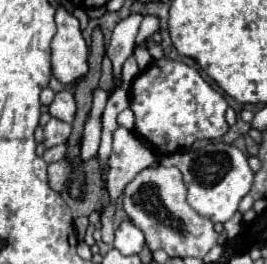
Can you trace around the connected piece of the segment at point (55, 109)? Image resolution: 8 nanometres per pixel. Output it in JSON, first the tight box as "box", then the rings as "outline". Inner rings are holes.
{"box":[49,89,75,123],"outline":[[[63,89],[55,95],[53,103],[49,105],[49,113],[55,119],[61,119],[65,123],[73,121],[75,115],[75,99],[73,99],[73,91],[71,89]]]}

